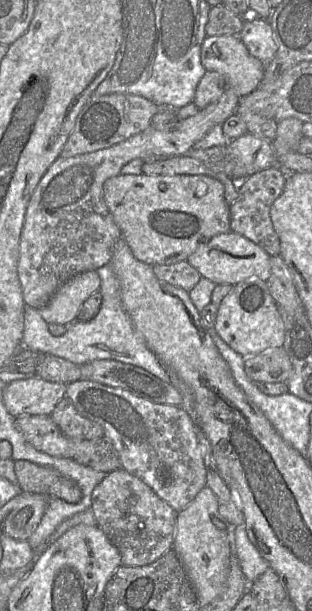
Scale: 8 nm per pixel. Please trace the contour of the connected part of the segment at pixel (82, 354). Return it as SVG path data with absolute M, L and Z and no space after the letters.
M106 264L96 271L101 279L99 291L102 295L102 303L98 314L90 321L76 320L68 325L67 331L62 336L53 336L50 334L48 323L41 316L39 309L25 305L22 345L35 352L52 354L79 366L96 360L116 360L143 368L161 380L175 386L183 397L180 407L196 420L194 398L190 389L173 370L164 366L147 347L144 339L136 331L131 318L125 311L122 304L120 281L111 265Z

